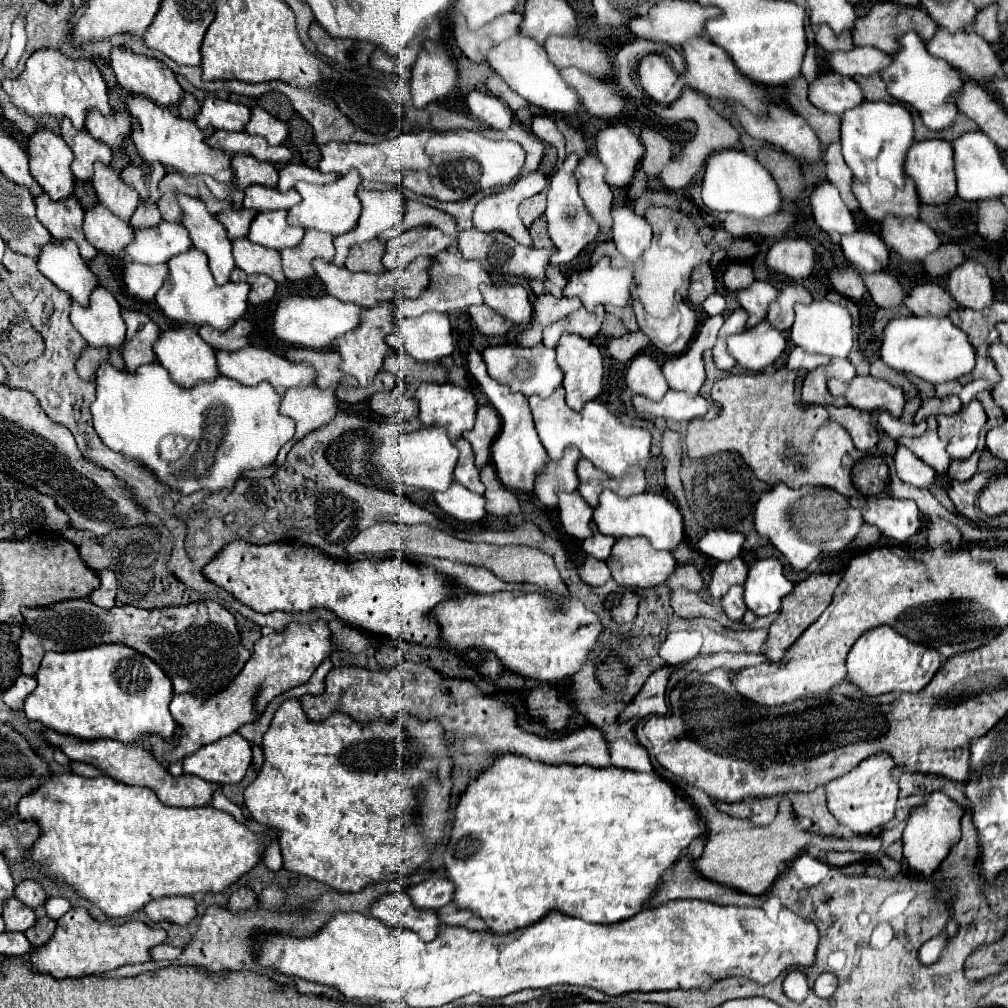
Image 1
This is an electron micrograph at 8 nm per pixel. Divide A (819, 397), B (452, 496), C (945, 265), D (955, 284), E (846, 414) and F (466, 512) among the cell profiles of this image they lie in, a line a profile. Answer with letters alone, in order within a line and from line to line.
A
B F
C
D
E

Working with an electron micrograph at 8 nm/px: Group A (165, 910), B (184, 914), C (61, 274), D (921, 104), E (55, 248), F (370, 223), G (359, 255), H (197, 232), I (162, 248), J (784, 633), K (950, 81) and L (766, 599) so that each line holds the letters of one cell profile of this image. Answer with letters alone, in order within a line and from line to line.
A B
C E
D K
F
G
H
I
J
L

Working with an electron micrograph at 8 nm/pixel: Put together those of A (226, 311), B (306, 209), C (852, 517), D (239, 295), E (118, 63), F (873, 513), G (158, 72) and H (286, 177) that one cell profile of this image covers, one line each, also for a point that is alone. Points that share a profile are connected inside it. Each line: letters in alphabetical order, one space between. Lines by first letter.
A D
B
C
E G
F
H

